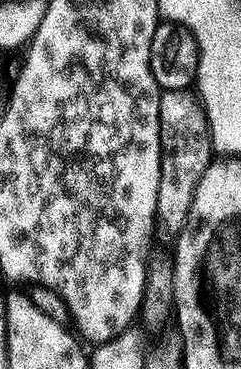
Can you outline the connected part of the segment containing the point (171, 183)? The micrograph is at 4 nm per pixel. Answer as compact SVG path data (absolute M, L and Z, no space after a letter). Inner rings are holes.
M192 89L162 90L158 102L161 125L161 175L155 218L160 227L162 224L165 229L171 230L171 233L177 234L186 229L195 188L203 172L209 167L211 155L214 153L213 139L209 136L205 106Z

